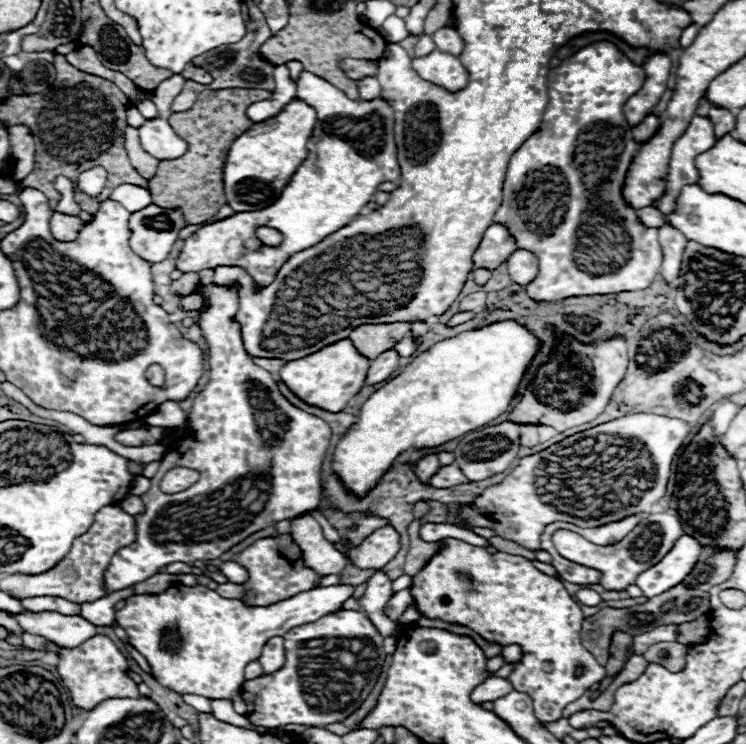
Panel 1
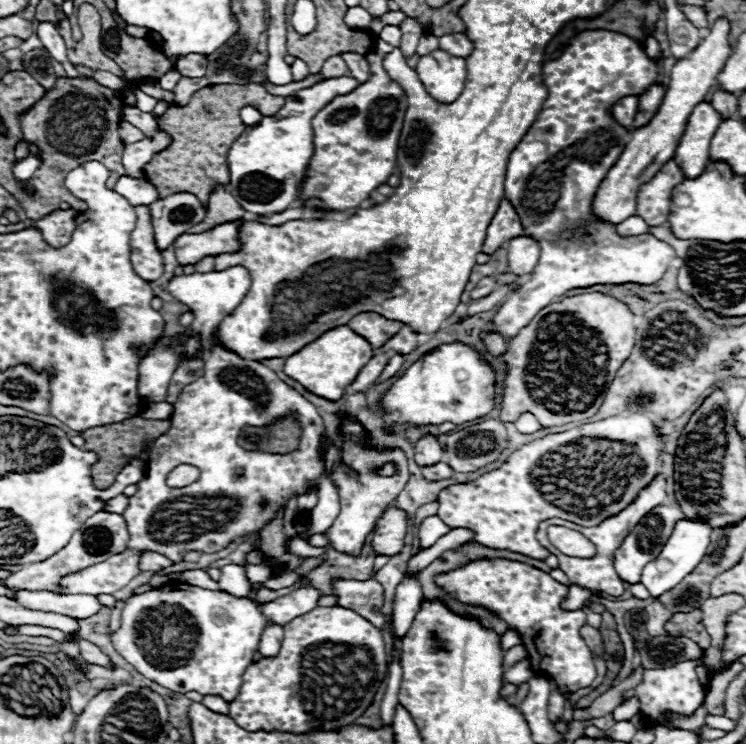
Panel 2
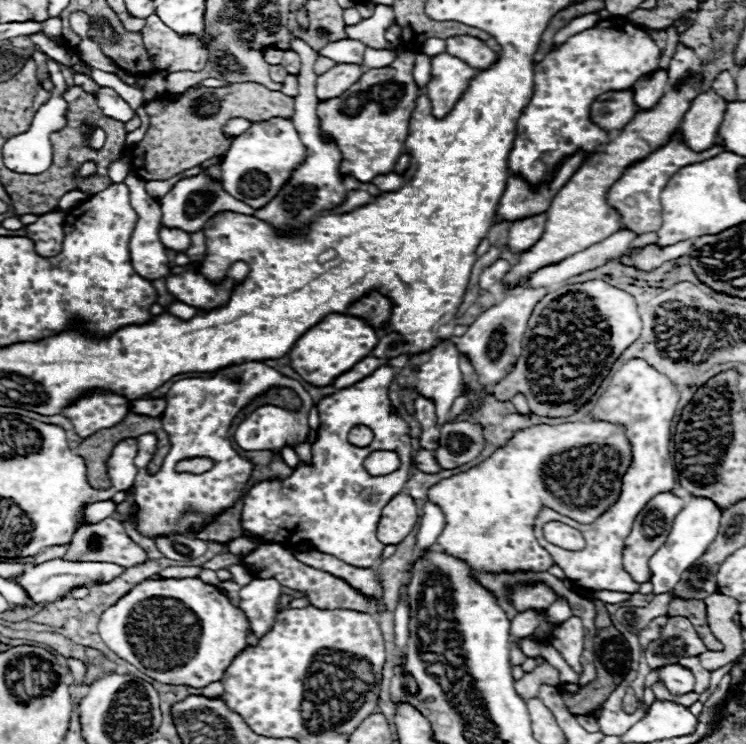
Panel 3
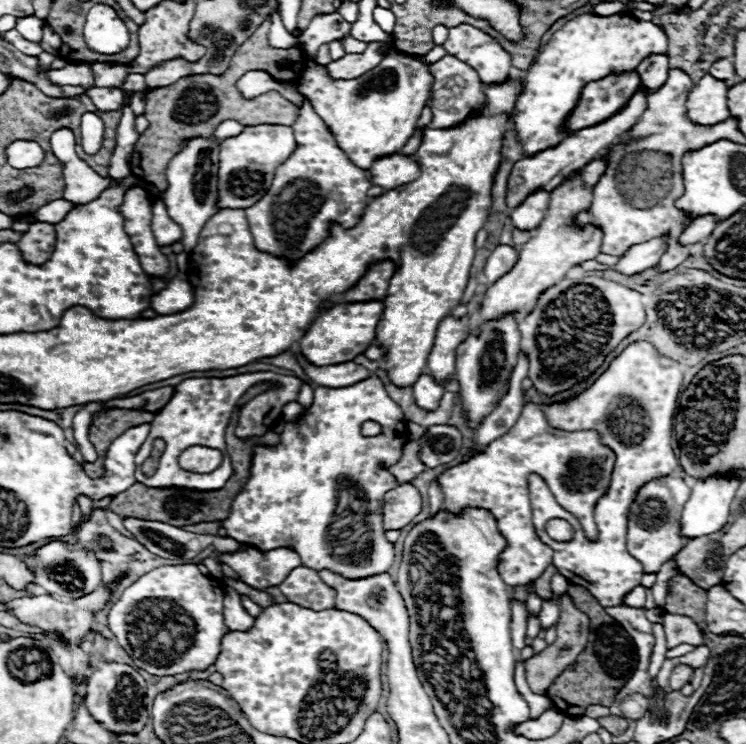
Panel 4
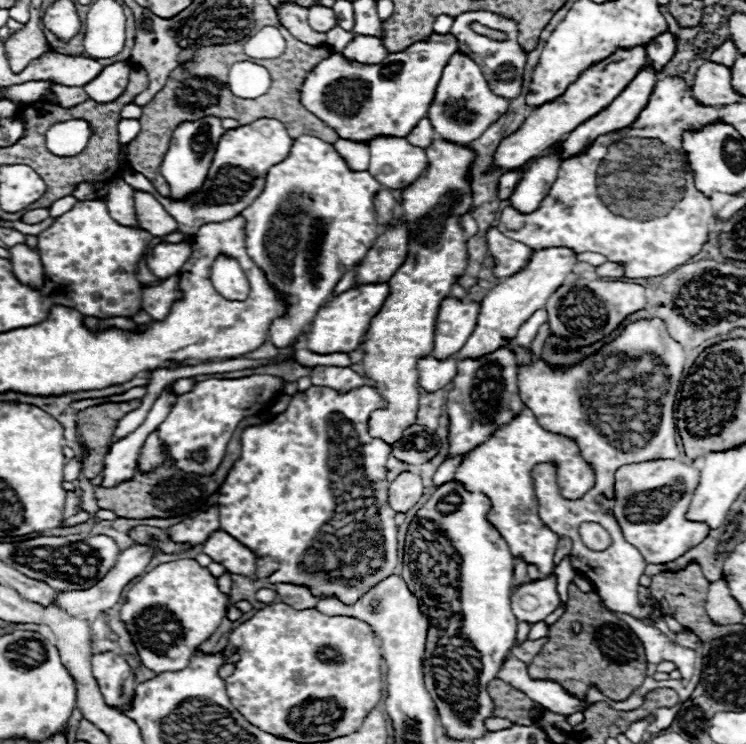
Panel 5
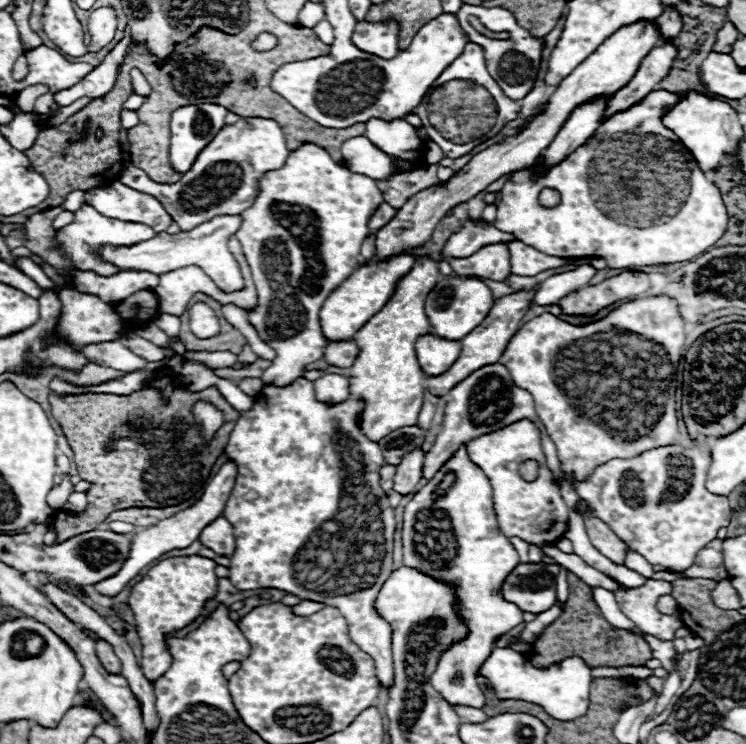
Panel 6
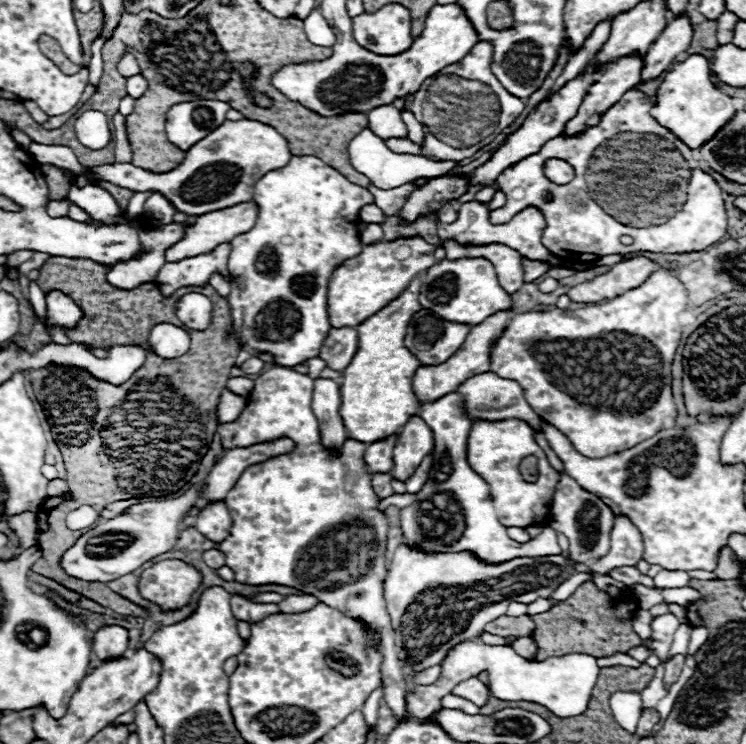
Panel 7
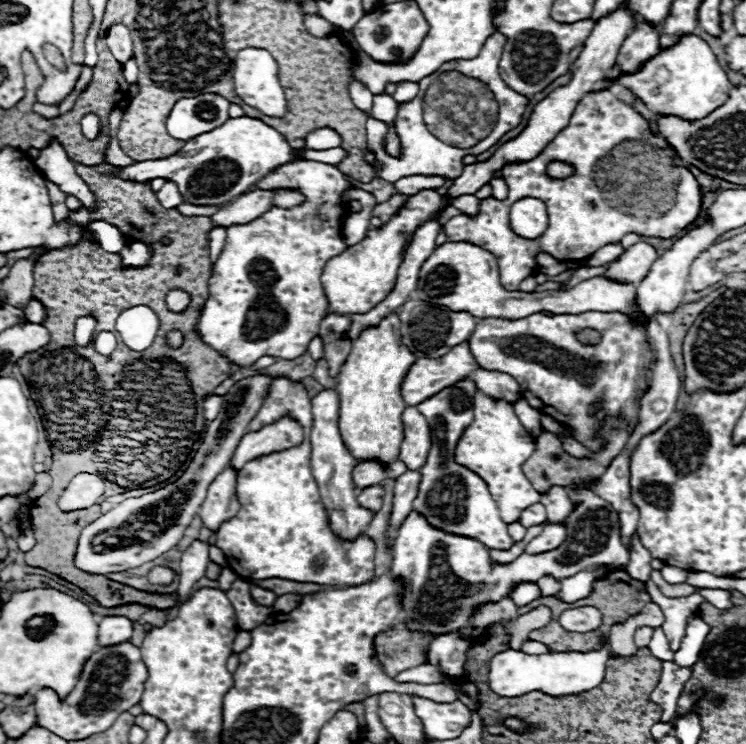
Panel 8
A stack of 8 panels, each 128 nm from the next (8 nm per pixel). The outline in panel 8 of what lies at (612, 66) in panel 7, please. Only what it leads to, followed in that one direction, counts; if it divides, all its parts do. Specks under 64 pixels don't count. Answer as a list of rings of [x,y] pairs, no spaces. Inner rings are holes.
[[[638,22],[620,46],[616,66],[612,68],[608,78],[616,78],[620,72],[634,72],[636,68],[640,68],[642,60],[648,60],[648,56],[654,56],[658,50],[660,28],[648,26],[648,22]]]

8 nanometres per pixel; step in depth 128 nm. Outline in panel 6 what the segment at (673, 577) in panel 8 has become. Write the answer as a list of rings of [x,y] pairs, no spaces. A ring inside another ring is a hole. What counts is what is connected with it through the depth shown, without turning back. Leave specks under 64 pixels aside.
[[[648,580],[640,588],[632,588],[630,592],[614,592],[620,610],[644,632],[660,638],[672,640],[674,632],[684,626],[677,611],[673,615],[660,614],[655,603],[662,594],[672,592],[672,582],[666,580]]]

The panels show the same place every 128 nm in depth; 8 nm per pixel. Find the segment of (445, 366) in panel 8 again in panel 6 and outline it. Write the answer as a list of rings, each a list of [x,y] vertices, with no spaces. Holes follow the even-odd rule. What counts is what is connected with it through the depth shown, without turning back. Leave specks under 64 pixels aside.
[[[538,288],[534,290],[520,290],[516,294],[510,294],[510,296],[504,296],[504,298],[496,298],[496,304],[492,306],[492,312],[484,318],[484,322],[474,328],[468,336],[462,338],[462,352],[458,356],[458,360],[450,366],[450,370],[446,370],[444,374],[440,376],[426,376],[426,388],[434,394],[434,396],[448,396],[448,392],[458,384],[462,382],[464,378],[468,378],[472,372],[476,372],[478,368],[482,366],[488,366],[488,364],[496,364],[498,358],[502,356],[508,340],[518,332],[518,326],[522,322],[522,316],[524,312],[528,310],[530,306],[530,298],[534,296]]]

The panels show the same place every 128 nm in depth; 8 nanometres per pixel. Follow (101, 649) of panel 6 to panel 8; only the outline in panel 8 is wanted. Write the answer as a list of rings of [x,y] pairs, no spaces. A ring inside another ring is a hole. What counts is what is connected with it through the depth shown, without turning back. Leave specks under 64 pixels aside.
[[[104,616],[98,630],[98,644],[120,644],[130,640],[132,622],[126,616]]]

